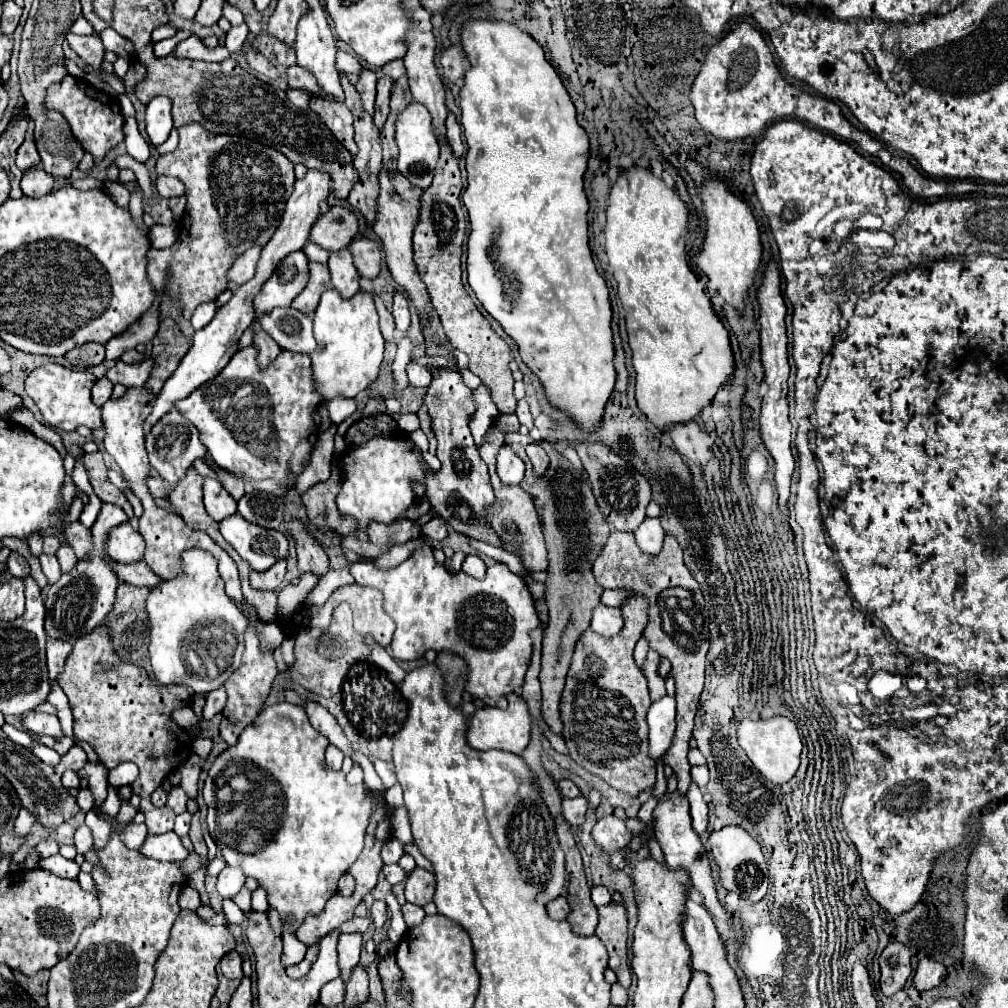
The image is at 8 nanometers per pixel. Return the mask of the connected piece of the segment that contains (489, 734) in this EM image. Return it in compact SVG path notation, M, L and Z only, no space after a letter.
M509 693L507 697L507 709L499 709L499 707L481 707L477 709L469 721L467 721L467 743L473 749L501 749L501 751L509 751L515 755L521 755L523 749L527 747L529 739L531 739L531 715L527 709L527 703L523 701L523 697Z

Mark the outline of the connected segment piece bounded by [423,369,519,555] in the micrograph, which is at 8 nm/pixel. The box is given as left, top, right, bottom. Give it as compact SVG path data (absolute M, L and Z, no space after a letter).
M437 369L437 373L433 373L431 385L427 387L423 403L433 421L431 429L437 437L437 457L441 461L441 469L435 471L427 479L427 497L433 505L433 509L445 521L449 521L449 525L455 531L465 533L471 539L481 539L485 543L503 547L503 549L519 555L517 545L503 545L499 541L499 537L493 533L493 529L489 529L489 525L487 525L487 505L491 505L495 501L495 497L493 497L493 489L489 483L487 465L485 465L485 461L481 461L475 441L469 433L469 425L467 425L469 415L475 411L471 389L463 383L463 379L457 371Z

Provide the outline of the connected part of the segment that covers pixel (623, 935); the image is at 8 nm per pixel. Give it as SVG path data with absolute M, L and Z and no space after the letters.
M611 901L599 907L599 923L595 935L605 943L609 951L609 967L615 971L623 987L631 985L629 957L627 957L627 911L623 903Z

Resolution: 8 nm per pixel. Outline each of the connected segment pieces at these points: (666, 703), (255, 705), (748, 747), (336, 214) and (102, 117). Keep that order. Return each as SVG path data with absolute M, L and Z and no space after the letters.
M665 695L659 701L651 703L647 723L649 723L649 757L653 761L663 759L675 735L675 697Z
M251 623L249 625L249 631L245 635L245 653L243 653L243 663L241 667L225 681L225 691L227 691L227 703L225 703L225 709L223 709L223 719L221 719L221 739L227 743L227 745L235 745L237 739L239 739L239 733L257 719L257 715L261 713L263 709L263 703L267 701L269 693L271 693L271 687L273 687L273 681L277 677L277 665L275 665L275 659L271 653L263 653L259 649L259 639L257 639L257 633L255 633L255 625Z
M771 717L771 719L743 719L737 725L737 741L741 749L751 759L753 767L771 783L781 785L787 783L797 767L799 767L799 755L801 755L801 739L797 725L787 717Z
M329 207L311 227L309 241L327 251L339 251L357 235L357 227L357 219L347 207Z
M65 75L59 83L49 85L47 95L45 95L45 109L59 111L67 119L73 137L87 153L93 155L95 163L101 163L103 157L107 155L107 151L111 151L115 145L119 145L123 141L125 117L121 113L117 97L97 91L83 79Z

